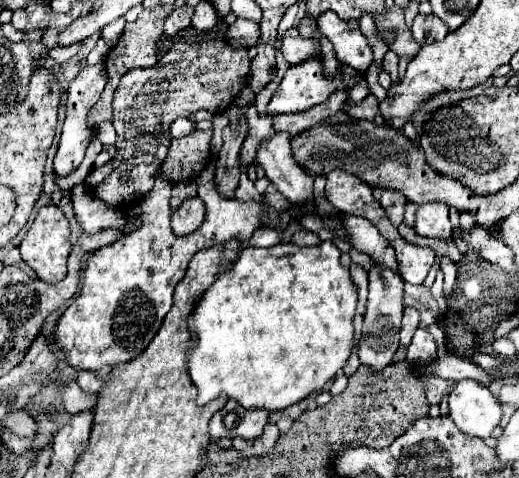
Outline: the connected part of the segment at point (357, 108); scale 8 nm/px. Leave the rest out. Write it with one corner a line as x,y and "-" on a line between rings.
368,95
368,97
366,97
362,103
358,103
358,105
346,101
344,111
350,113
350,115
354,115
354,117
360,117
360,119
364,117
364,119
368,119
368,121
374,121
374,123
384,125
384,119
382,119
382,115
380,115
380,111
378,111
378,101
376,101
374,95

